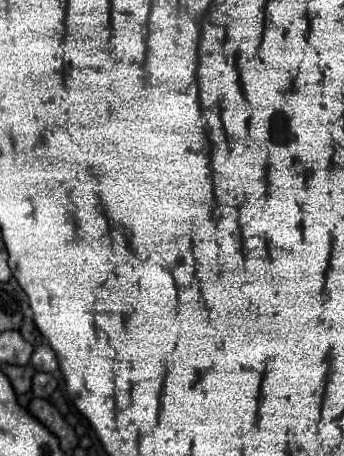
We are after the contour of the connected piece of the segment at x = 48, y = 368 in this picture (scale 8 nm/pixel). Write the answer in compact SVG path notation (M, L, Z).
M43 343L43 345L35 347L35 351L33 351L33 355L31 355L29 365L31 365L35 371L55 373L55 371L57 371L57 359L55 359L53 349L51 349L47 343Z

